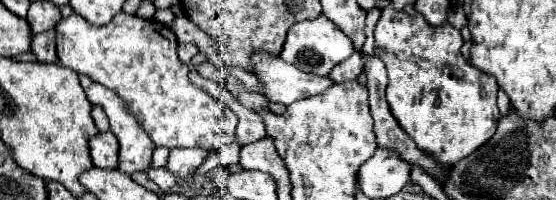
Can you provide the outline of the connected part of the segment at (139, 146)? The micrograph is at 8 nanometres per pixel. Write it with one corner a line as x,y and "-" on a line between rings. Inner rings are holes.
80,77
80,83
82,87
86,89
86,95
88,95
88,101
90,103
96,103
96,105
102,105
104,113
108,115
110,119
110,131
116,135
118,139
118,169
124,171
124,173
134,173
134,171
146,171
150,167
150,161
152,161
152,151
154,151
154,145
152,141
146,137
146,133
140,129
140,125
136,123
136,119
124,109
124,101
120,101
110,89
102,87
102,85
96,85
94,81
90,81
88,77

